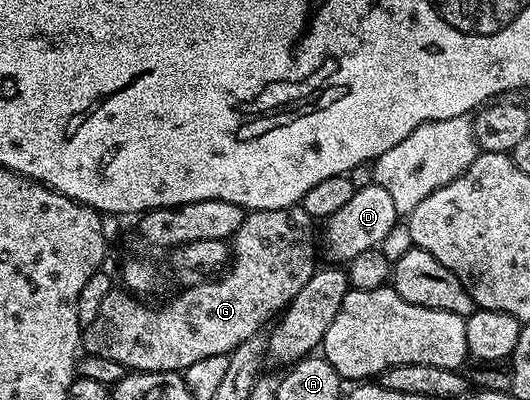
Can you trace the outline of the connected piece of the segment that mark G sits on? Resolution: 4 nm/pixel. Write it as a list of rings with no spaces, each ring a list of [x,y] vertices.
[[[301,205],[289,206],[283,210],[256,210],[247,213],[232,239],[232,257],[217,280],[201,282],[195,286],[179,289],[175,298],[167,300],[163,306],[145,306],[133,293],[122,288],[112,288],[100,303],[96,320],[84,327],[81,349],[87,355],[107,357],[126,367],[127,371],[183,372],[198,360],[210,356],[229,355],[244,340],[255,337],[258,329],[281,315],[296,292],[312,280],[316,269],[314,244],[316,248],[315,219],[304,212]]]

